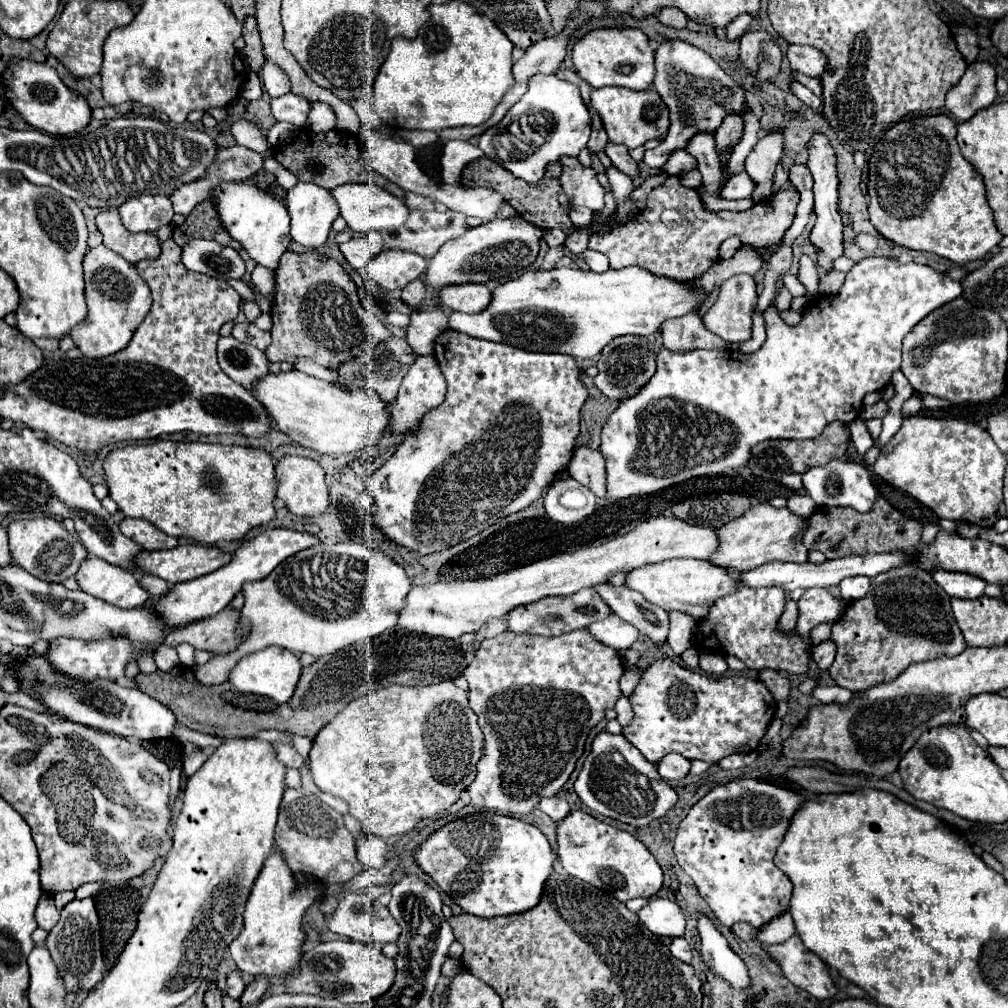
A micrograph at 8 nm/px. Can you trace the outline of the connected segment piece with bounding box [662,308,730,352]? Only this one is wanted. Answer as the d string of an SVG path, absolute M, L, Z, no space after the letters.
M698 308L696 312L688 312L688 316L666 320L662 324L662 338L664 338L664 348L672 352L694 350L694 348L706 348L706 350L730 348L728 342L706 330L702 318L698 316Z

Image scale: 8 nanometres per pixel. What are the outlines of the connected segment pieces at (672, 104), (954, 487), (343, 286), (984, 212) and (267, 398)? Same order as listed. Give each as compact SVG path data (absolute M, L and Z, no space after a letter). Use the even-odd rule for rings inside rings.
M666 40L656 50L656 76L654 88L670 108L670 130L662 144L654 150L646 150L644 162L648 168L662 168L668 154L686 148L688 140L702 130L716 130L730 112L742 114L746 98L742 86L724 72L704 50L686 44L682 40Z
M904 418L902 428L880 450L874 472L890 486L904 490L940 518L992 528L1004 516L1002 480L1006 460L990 434L972 422L955 418Z
M284 252L274 270L272 302L272 344L266 350L270 362L294 362L296 356L308 356L322 366L338 366L364 354L378 342L390 338L390 330L370 314L356 292L356 284L344 268L316 252Z
M916 116L894 124L874 146L868 168L870 222L886 240L910 250L938 254L956 264L982 260L990 248L1000 244L1002 234L994 224L992 210L988 208L984 182L976 168L960 154L956 142L956 124L950 116Z
M296 370L268 374L264 376L264 380L256 380L250 392L252 396L256 396L256 400L260 400L260 404L264 404L276 430L284 432L296 444L312 448L316 452L324 452L324 454L346 454L346 452L356 452L366 446L372 446L378 442L378 438L382 436L382 432L390 422L390 416L388 412L384 412L384 404L374 390L344 390L332 382L316 380Z

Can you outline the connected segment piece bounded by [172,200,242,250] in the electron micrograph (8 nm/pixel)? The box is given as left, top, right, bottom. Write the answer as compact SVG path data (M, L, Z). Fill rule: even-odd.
M204 202L204 204L198 204L190 216L186 218L186 228L184 224L178 228L174 228L174 242L176 244L184 244L188 238L212 238L224 246L230 246L234 250L240 250L242 244L240 242L234 242L228 232L222 228L220 224L220 216L216 212L216 204L214 202Z

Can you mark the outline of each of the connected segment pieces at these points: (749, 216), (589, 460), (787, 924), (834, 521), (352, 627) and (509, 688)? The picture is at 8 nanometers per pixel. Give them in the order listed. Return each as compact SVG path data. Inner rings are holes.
M670 176L670 178L666 178L666 182L662 186L654 188L648 194L648 204L642 210L642 220L635 218L624 222L624 224L616 226L614 232L592 234L590 248L606 254L610 260L610 268L640 266L640 268L648 268L648 272L652 272L656 276L670 276L670 280L696 280L704 272L708 272L708 268L712 268L712 264L716 264L716 260L720 260L720 246L730 236L738 236L742 244L752 244L754 248L776 246L780 242L782 234L790 228L790 224L794 220L798 200L800 200L800 196L796 192L780 190L780 192L772 194L772 198L768 198L768 204L760 202L746 212L726 212L726 210L724 212L708 212L696 190L684 186L680 176Z
M580 446L576 448L572 462L568 466L568 472L574 480L578 480L582 486L590 488L598 498L604 498L606 494L606 470L604 470L604 458L598 450Z
M786 912L786 914L770 920L768 924L764 924L764 928L758 930L758 940L762 944L778 944L778 942L788 940L792 934L796 934L796 928L794 928L790 914Z
M878 496L872 510L866 514L856 512L854 508L816 508L804 530L804 546L826 554L832 560L848 554L912 550L920 546L920 536L922 524L912 518L904 518L888 500Z
M356 542L334 544L334 546L328 546L328 544L312 546L308 550L298 552L296 556L290 556L282 564L278 564L276 570L268 578L264 578L260 582L248 582L242 586L244 608L240 610L240 614L244 616L244 620L248 620L252 624L252 632L250 632L248 640L232 654L212 656L206 664L196 666L194 674L196 674L198 682L202 682L202 684L222 684L222 682L226 682L230 668L244 654L256 652L266 646L276 644L280 648L294 652L296 656L312 654L312 656L320 658L320 656L332 654L344 646L350 646L354 642L374 638L374 636L382 634L384 630L396 626L396 612L404 606L404 598L408 592L410 592L410 588L408 588L408 576L406 576L404 568L376 550L370 550ZM342 554L346 554L346 564L344 564L346 576L338 578L336 568L332 570L332 564L338 564L338 558Z
M586 628L554 638L502 632L494 638L482 640L474 660L464 670L470 684L470 708L476 712L484 734L482 758L476 764L478 774L468 786L470 804L502 814L526 816L534 810L540 798L556 796L582 756L590 730L604 718L606 710L614 708L622 698L622 674L624 668L618 652L592 640Z

